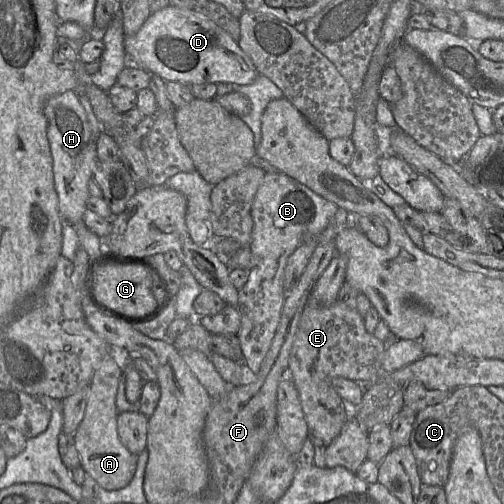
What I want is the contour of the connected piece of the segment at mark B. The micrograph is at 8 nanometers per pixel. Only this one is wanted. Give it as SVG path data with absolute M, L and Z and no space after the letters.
M279 171L276 173L266 173L265 177L263 178L255 194L252 210L251 210L251 216L254 223L252 234L251 234L251 252L253 257L256 258L256 265L249 270L249 278L246 284L244 285L242 289L238 291L238 304L236 306L241 315L241 322L240 322L239 330L237 332L237 337L241 345L242 363L244 363L255 375L260 370L260 367L271 346L273 337L275 335L276 329L280 321L281 310L282 310L284 298L286 295L286 292L283 288L283 279L284 279L284 269L287 264L287 260L290 257L290 255L296 250L296 248L306 238L317 238L324 231L324 229L328 226L328 224L330 223L330 220L333 218L334 214L336 213L337 209L338 207L334 203L324 199L323 197L321 197L320 195L316 194L311 189L309 189L307 186L299 183L298 181L294 180L293 178Z

